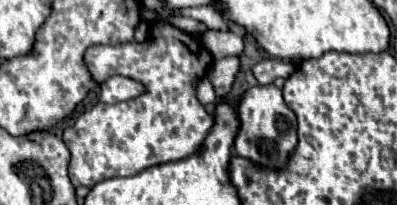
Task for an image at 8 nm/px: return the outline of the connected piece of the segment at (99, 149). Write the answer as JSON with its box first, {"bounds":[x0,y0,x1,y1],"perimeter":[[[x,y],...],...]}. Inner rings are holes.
{"bounds":[63,21,213,187],"perimeter":[[[167,21],[151,23],[151,33],[143,43],[91,45],[85,51],[85,67],[95,83],[111,79],[115,73],[139,81],[143,93],[135,99],[103,105],[97,103],[79,115],[73,127],[63,131],[63,143],[71,151],[69,177],[75,187],[93,187],[111,177],[127,177],[159,163],[179,161],[197,153],[213,127],[213,117],[195,95],[197,83],[213,65],[213,55],[201,39],[173,27]]]}

